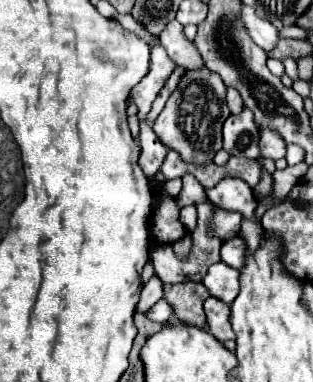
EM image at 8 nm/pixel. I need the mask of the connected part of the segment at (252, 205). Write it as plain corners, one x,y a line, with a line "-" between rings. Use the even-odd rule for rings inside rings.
224,178
224,180
218,182
216,188
206,190
206,194
208,194
212,204
216,204
216,206
220,206
224,210
240,212
242,218
256,220
254,212
258,208
258,202
252,196
252,190
244,180
240,180
240,178

